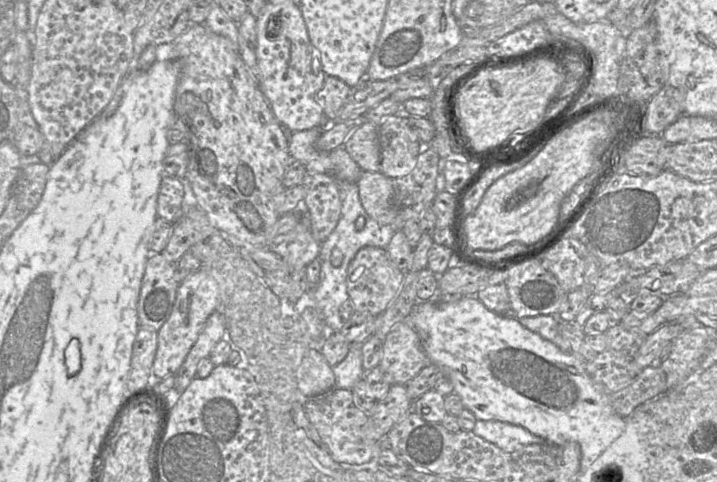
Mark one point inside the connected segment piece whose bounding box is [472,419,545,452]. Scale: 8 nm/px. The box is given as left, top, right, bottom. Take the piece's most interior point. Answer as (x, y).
(508, 437)

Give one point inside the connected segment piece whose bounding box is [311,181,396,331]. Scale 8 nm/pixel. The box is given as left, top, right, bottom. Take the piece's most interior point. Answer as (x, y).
(356, 229)

